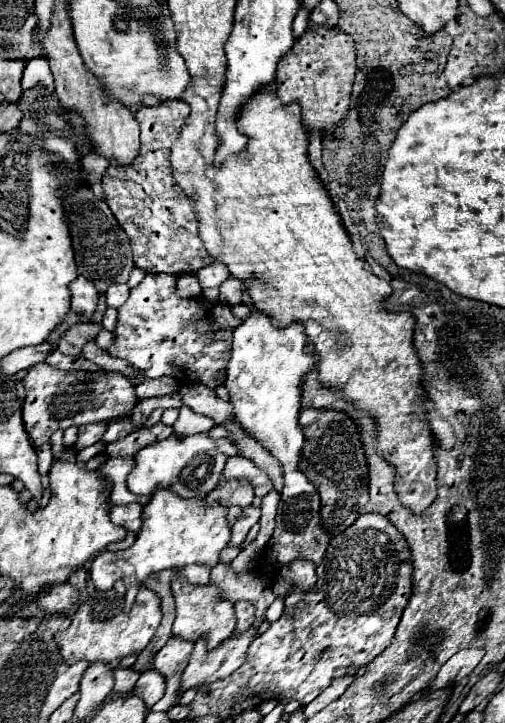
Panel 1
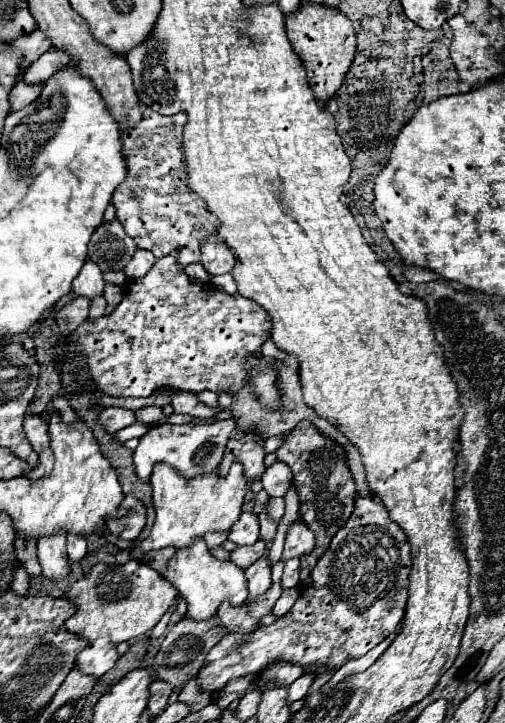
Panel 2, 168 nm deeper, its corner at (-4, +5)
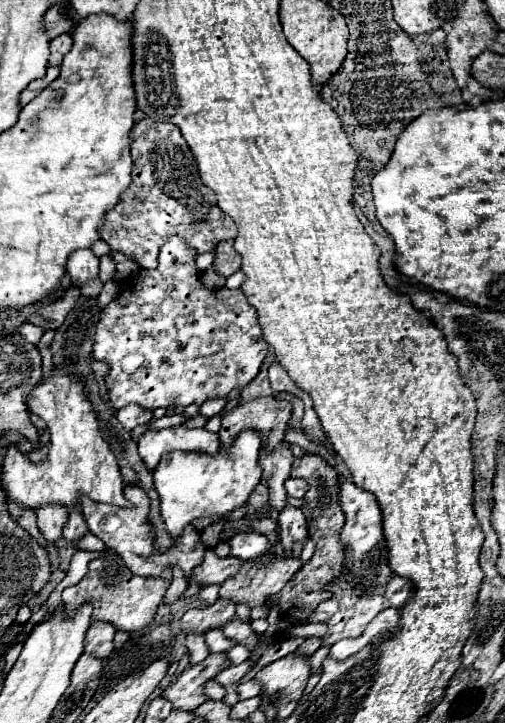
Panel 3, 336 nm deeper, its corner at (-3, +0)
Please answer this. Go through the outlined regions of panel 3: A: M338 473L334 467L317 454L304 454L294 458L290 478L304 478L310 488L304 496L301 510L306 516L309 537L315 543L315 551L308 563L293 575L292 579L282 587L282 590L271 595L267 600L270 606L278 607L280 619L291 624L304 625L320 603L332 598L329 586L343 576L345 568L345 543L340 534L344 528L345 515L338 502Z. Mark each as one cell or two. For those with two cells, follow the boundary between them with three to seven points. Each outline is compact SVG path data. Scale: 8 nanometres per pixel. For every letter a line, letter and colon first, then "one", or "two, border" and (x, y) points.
A: one

